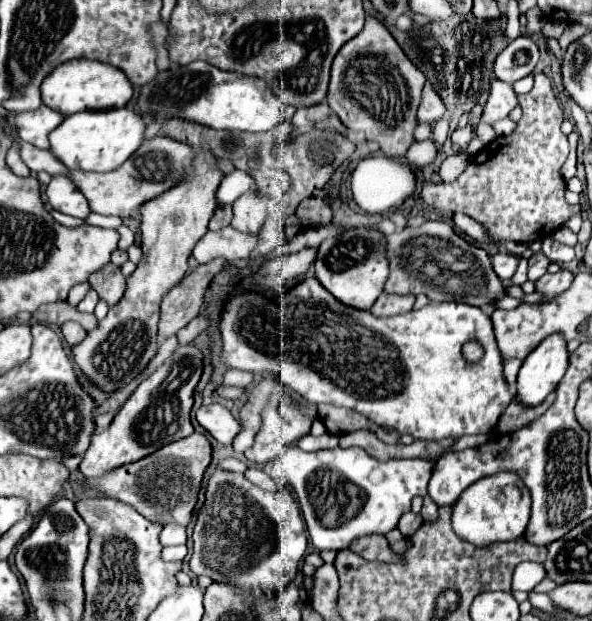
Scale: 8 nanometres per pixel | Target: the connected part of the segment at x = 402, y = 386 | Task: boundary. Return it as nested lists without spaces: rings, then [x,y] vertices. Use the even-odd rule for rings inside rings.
[[[231,265],[227,269],[223,269],[221,273],[217,273],[211,281],[211,293],[213,297],[221,299],[221,321],[219,321],[219,333],[221,333],[221,361],[227,369],[239,369],[239,371],[249,371],[249,373],[257,373],[261,377],[273,377],[277,379],[281,385],[289,387],[291,391],[295,391],[299,397],[303,397],[309,405],[319,405],[319,403],[329,403],[329,405],[337,405],[337,407],[349,407],[361,415],[365,415],[367,419],[371,419],[373,423],[381,425],[381,427],[391,427],[399,433],[407,433],[413,435],[415,439],[445,439],[445,437],[461,437],[461,435],[479,435],[479,433],[489,433],[495,429],[499,415],[503,413],[503,409],[509,405],[511,401],[511,393],[509,387],[503,379],[503,363],[501,363],[501,355],[495,343],[495,335],[493,335],[493,325],[491,325],[491,317],[479,309],[479,307],[471,307],[471,305],[463,305],[463,303],[435,303],[431,301],[429,305],[425,305],[419,311],[409,311],[403,315],[393,315],[393,317],[375,317],[371,311],[363,311],[363,309],[355,309],[349,307],[341,301],[337,301],[315,277],[307,277],[303,281],[299,281],[297,285],[293,285],[291,289],[287,289],[285,293],[277,295],[273,291],[267,293],[253,293],[249,289],[241,289],[241,293],[237,291],[237,277],[239,277],[239,267]],[[467,341],[479,341],[483,345],[485,355],[475,361],[469,363],[463,357],[463,345]]]

